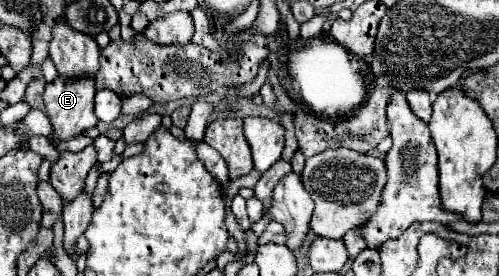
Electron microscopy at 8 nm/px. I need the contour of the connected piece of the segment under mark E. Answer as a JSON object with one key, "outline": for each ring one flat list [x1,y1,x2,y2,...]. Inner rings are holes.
{"outline":[[57,76,53,82,47,82,45,86,45,106,47,106,47,116,53,124,53,138,55,140,69,140,73,136,79,136,83,130,97,126,99,118,93,112,93,98,95,98,95,80,93,76,85,78,61,78]]}

